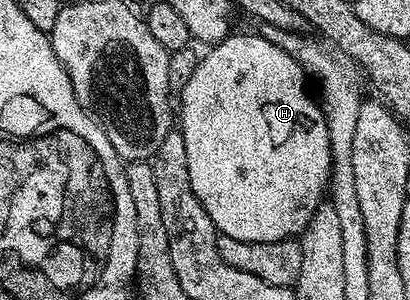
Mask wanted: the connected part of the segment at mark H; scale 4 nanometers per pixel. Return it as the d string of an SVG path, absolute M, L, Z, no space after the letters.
M233 32L227 38L215 43L209 50L212 51L201 57L198 68L194 68L194 76L190 76L186 88L178 95L178 129L186 140L186 164L190 172L190 188L194 196L198 196L202 208L206 208L206 216L210 216L210 220L216 225L219 233L234 236L234 240L250 240L251 242L273 242L283 238L296 238L303 234L314 212L321 202L325 201L326 191L329 189L330 179L334 174L330 132L324 113L320 111L319 101L313 95L312 98L308 95L310 82L304 73L304 68L298 60L294 60L294 56L286 56L282 48L270 44L270 40L266 40L259 32L252 32L252 34Z

